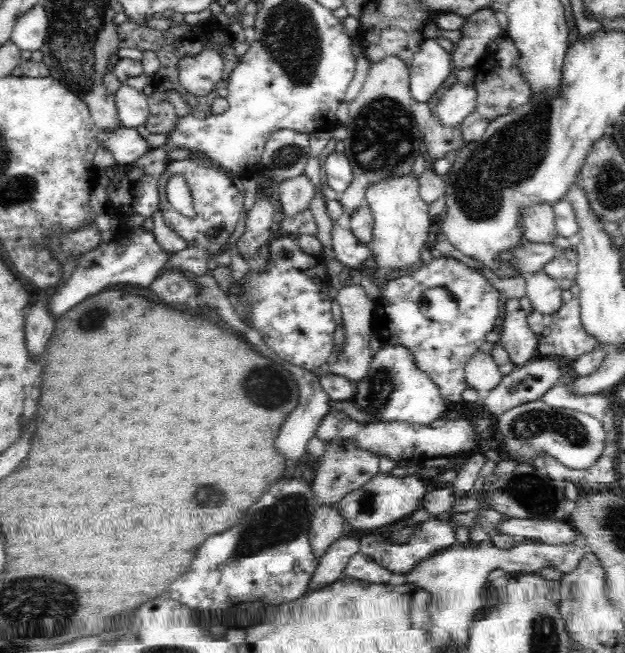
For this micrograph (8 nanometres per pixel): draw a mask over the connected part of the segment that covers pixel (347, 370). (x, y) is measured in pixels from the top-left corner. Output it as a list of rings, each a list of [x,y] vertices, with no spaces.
[[[350,284],[339,290],[336,297],[342,311],[345,344],[336,362],[330,366],[328,372],[342,375],[352,382],[360,382],[368,372],[372,357],[369,340],[373,328],[373,314],[375,308],[374,296],[366,284]]]

